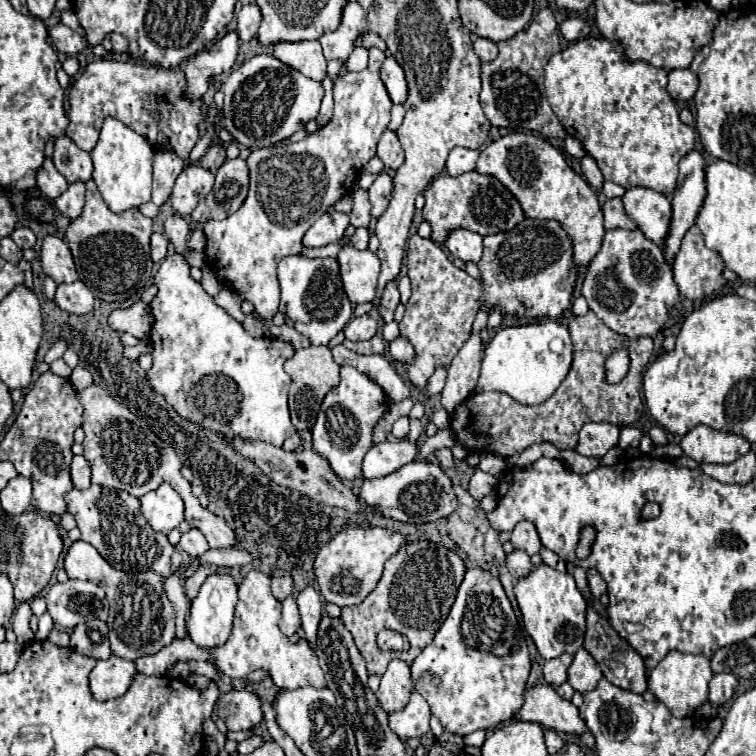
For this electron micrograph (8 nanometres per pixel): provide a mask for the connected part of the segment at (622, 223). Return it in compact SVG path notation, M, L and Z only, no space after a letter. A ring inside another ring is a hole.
M620 198L606 200L602 206L604 212L604 228L614 230L614 228L624 228L624 230L636 230L636 222L626 214L624 204Z

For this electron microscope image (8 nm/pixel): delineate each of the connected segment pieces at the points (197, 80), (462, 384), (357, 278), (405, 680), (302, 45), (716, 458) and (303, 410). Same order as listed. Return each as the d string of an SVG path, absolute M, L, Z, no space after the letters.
M228 32L222 40L192 56L182 68L188 80L188 96L204 96L210 80L222 72L232 70L238 54L238 34Z
M482 304L478 314L476 314L476 320L474 320L472 336L468 338L468 342L460 348L458 356L448 366L446 386L444 386L442 394L440 394L442 408L448 414L452 414L454 408L458 404L462 404L470 396L470 392L476 388L476 384L478 384L482 348L484 348L478 332L482 328L486 328L486 322L488 322L488 308Z
M350 244L338 254L340 276L346 290L346 296L352 304L372 302L376 294L376 280L380 274L380 262L370 250L356 250Z
M392 660L388 664L388 670L382 676L376 696L380 700L380 706L386 712L394 712L408 704L412 690L414 690L414 684L410 678L410 666L402 660Z
M316 40L276 42L274 56L312 80L322 82L322 78L326 76L326 60L324 60L322 48Z
M694 426L682 440L680 446L686 456L696 462L730 464L750 452L750 442L742 436L714 430L710 426Z
M328 346L302 348L284 364L284 370L292 378L292 386L290 386L290 416L292 416L292 424L294 424L296 432L310 430L316 424L316 412L320 410L320 404L322 404L324 396L340 382L338 368L340 366L334 362L332 352L330 352Z

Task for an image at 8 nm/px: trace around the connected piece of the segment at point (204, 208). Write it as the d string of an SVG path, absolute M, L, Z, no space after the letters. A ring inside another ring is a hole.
M242 158L226 160L216 170L216 184L212 192L190 214L194 222L224 220L234 214L248 194L248 166Z

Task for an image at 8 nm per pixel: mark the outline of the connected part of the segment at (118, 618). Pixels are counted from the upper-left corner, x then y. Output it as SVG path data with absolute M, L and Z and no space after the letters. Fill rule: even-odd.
M74 542L64 558L64 568L68 578L76 580L90 580L98 586L104 588L106 600L110 604L110 614L108 614L108 636L110 636L110 648L112 654L130 662L136 662L142 656L152 656L160 652L162 648L170 646L174 640L174 606L168 600L164 592L164 576L146 570L146 572L122 572L112 568L92 544L88 542Z

